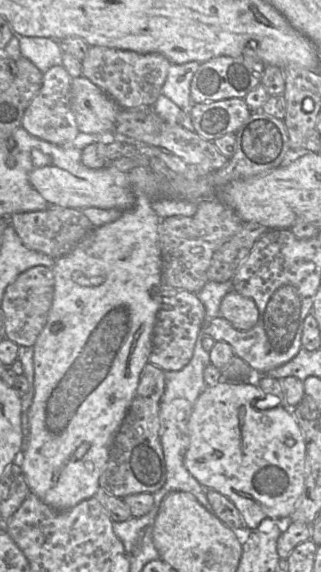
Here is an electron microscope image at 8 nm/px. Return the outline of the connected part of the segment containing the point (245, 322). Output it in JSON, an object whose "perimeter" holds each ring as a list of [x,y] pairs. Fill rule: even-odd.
{"perimeter":[[[232,289],[222,299],[219,314],[231,325],[241,331],[255,326],[259,318],[259,311],[255,302]]]}

